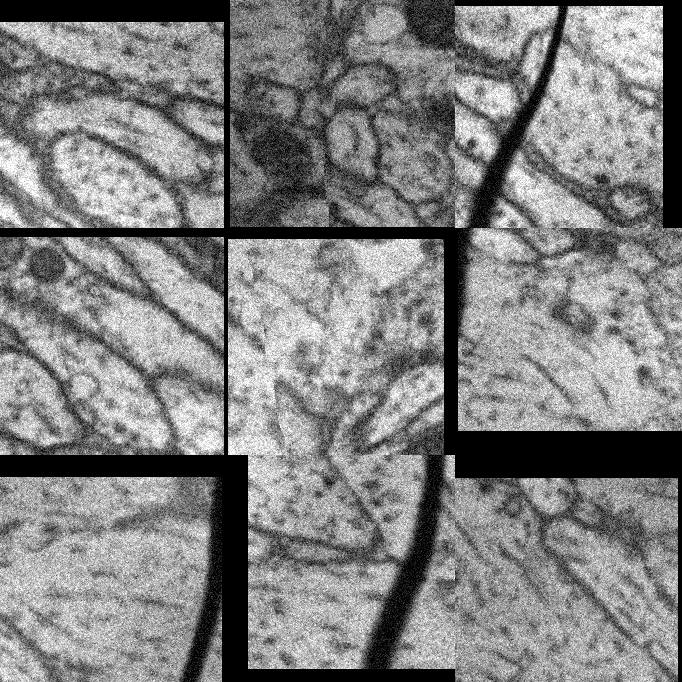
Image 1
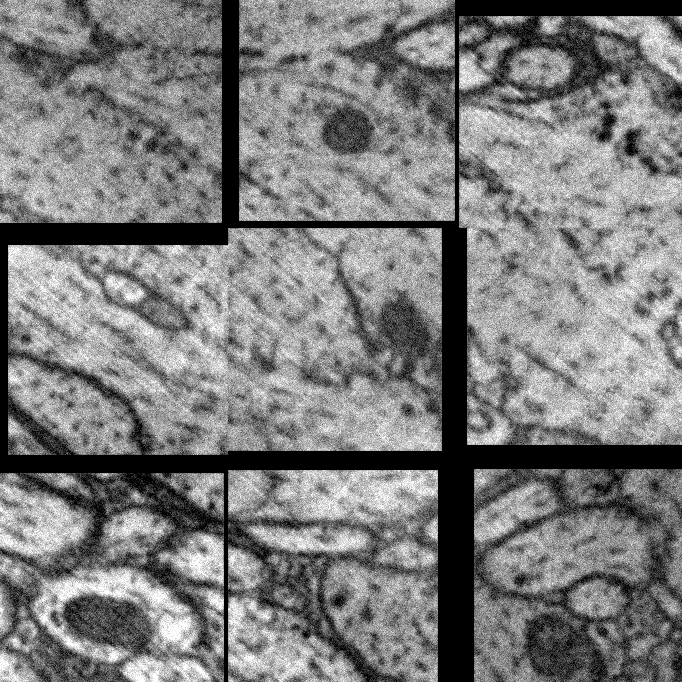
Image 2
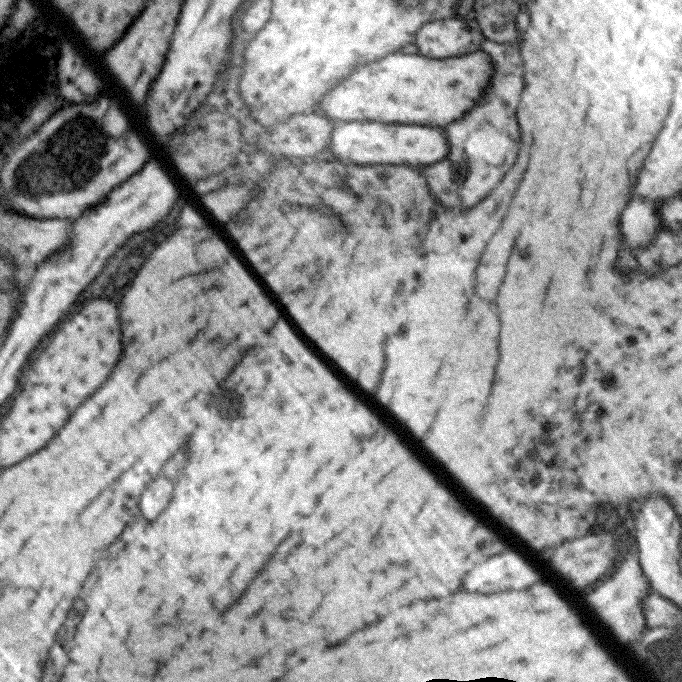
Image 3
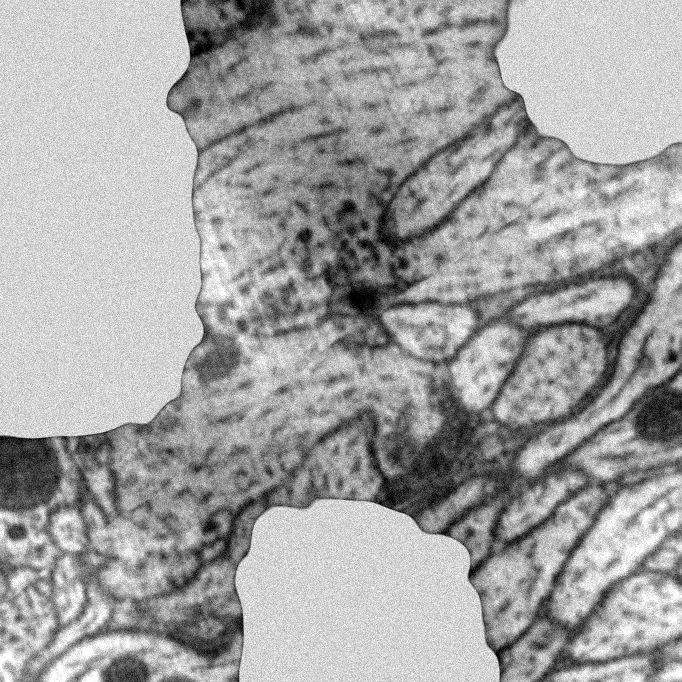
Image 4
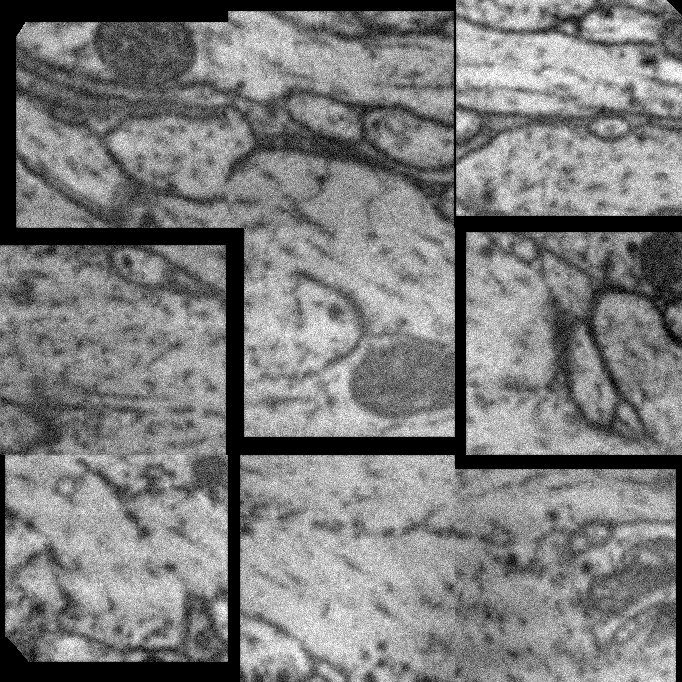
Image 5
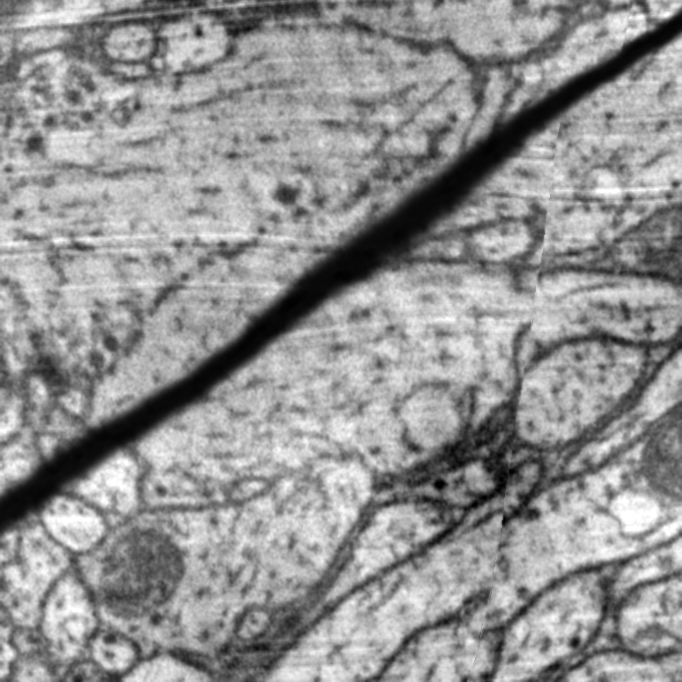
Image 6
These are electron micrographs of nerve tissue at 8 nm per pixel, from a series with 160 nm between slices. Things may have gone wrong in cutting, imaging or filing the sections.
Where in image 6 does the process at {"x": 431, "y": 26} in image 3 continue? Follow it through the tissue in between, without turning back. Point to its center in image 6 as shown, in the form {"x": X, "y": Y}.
{"x": 76, "y": 526}

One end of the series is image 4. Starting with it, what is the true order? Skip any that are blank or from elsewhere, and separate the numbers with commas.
4, 1, 6, 5, 2, 3

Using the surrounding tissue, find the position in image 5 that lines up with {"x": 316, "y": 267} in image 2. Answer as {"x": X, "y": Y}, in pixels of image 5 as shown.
{"x": 301, "y": 368}

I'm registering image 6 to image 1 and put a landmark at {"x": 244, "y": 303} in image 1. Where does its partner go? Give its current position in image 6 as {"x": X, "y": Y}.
{"x": 200, "y": 287}

